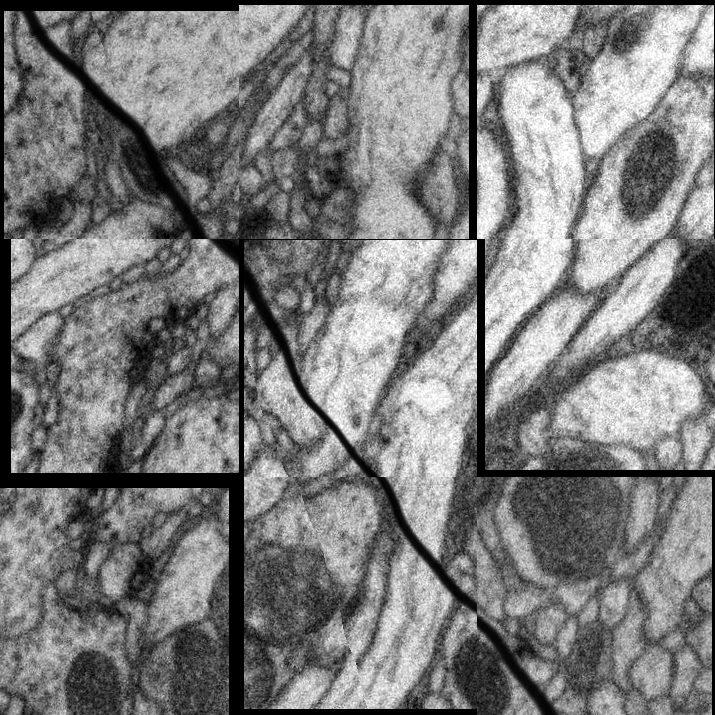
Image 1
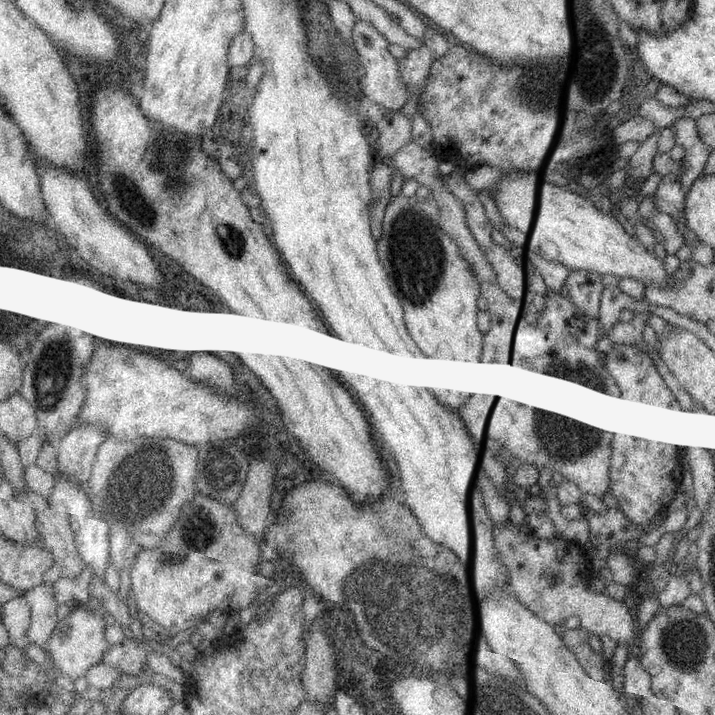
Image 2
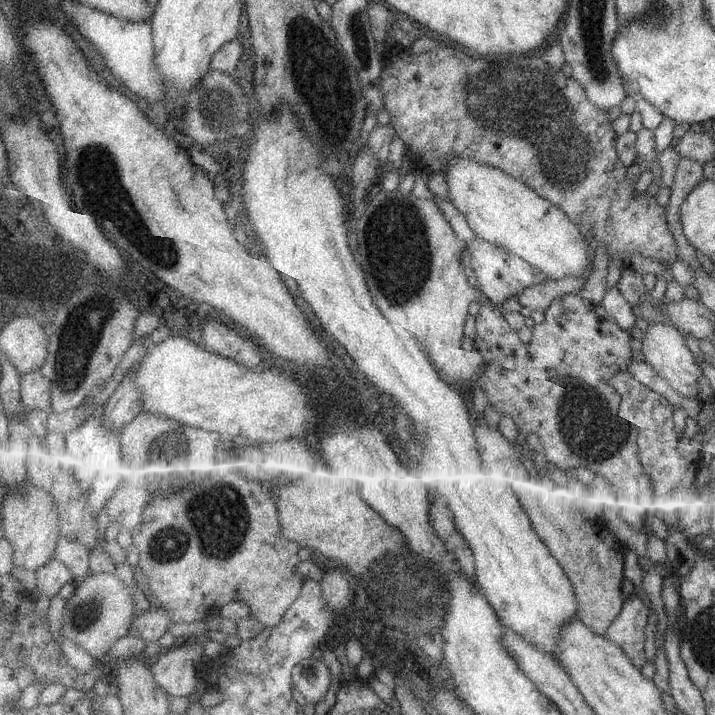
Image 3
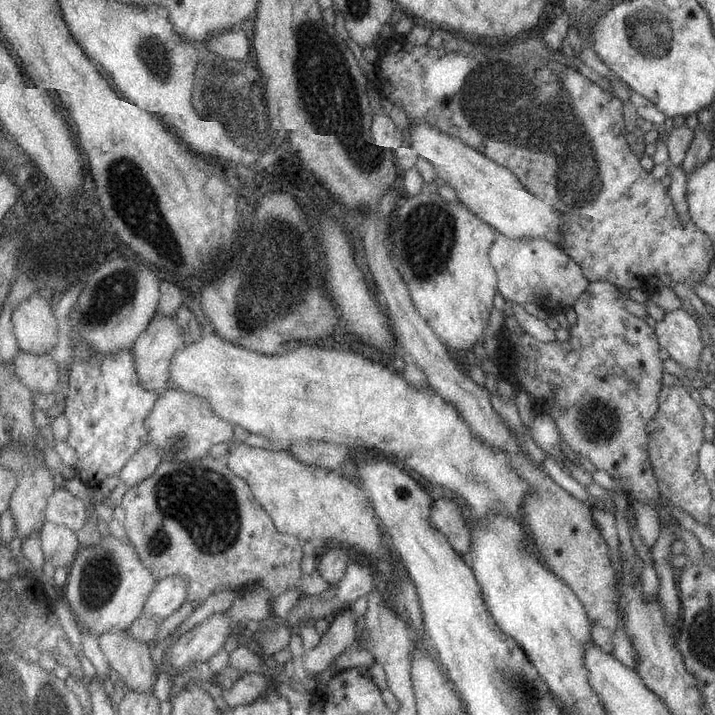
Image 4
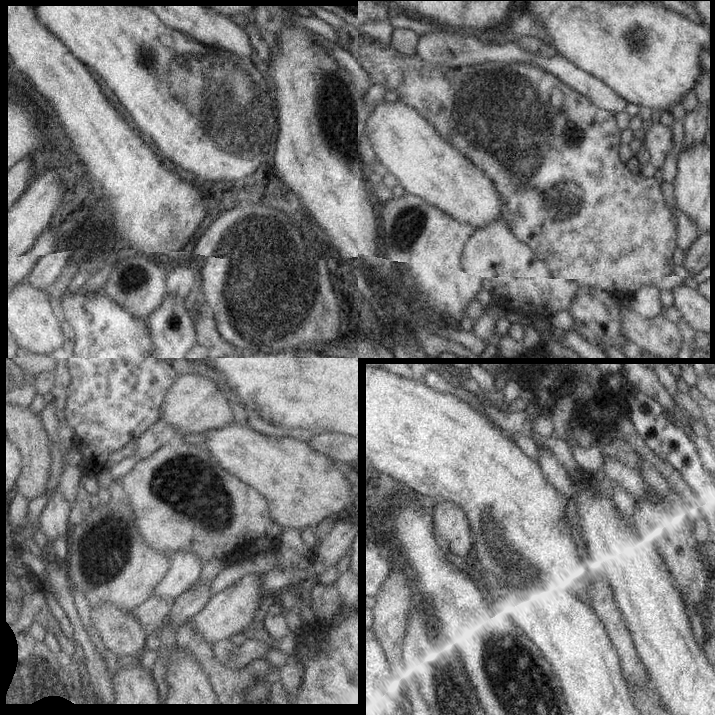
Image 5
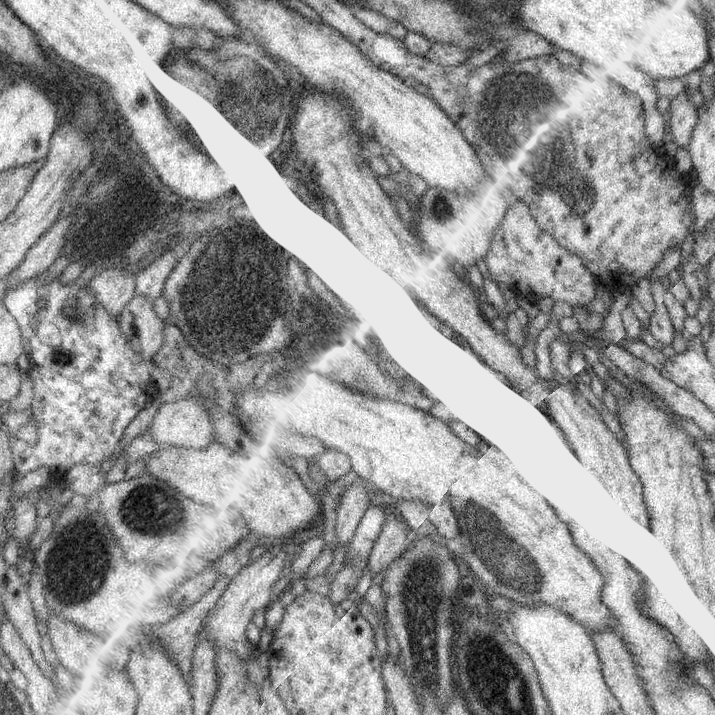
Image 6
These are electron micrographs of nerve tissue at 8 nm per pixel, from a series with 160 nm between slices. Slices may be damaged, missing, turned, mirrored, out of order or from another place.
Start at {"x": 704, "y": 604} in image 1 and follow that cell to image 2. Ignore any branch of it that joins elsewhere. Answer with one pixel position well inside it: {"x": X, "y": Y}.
{"x": 22, "y": 566}

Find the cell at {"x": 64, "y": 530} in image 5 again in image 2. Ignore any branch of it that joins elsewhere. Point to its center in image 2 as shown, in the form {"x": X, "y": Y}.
{"x": 43, "y": 599}

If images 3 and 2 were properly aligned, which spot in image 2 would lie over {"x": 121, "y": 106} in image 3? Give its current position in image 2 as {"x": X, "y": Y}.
{"x": 133, "y": 94}

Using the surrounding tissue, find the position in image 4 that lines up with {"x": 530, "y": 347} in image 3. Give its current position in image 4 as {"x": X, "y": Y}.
{"x": 556, "y": 353}

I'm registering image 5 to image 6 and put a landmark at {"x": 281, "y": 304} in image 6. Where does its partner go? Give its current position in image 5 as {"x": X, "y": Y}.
{"x": 319, "y": 287}

